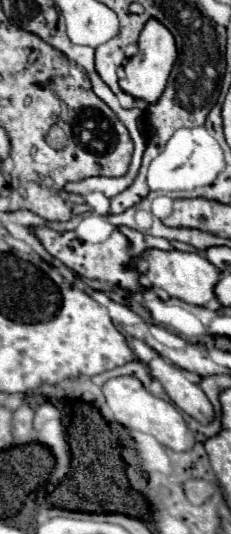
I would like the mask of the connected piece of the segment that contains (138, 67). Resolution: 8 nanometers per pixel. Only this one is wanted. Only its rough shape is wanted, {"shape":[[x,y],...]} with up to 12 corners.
{"shape":[[150,18],[120,88],[150,104],[164,92],[178,50]]}

